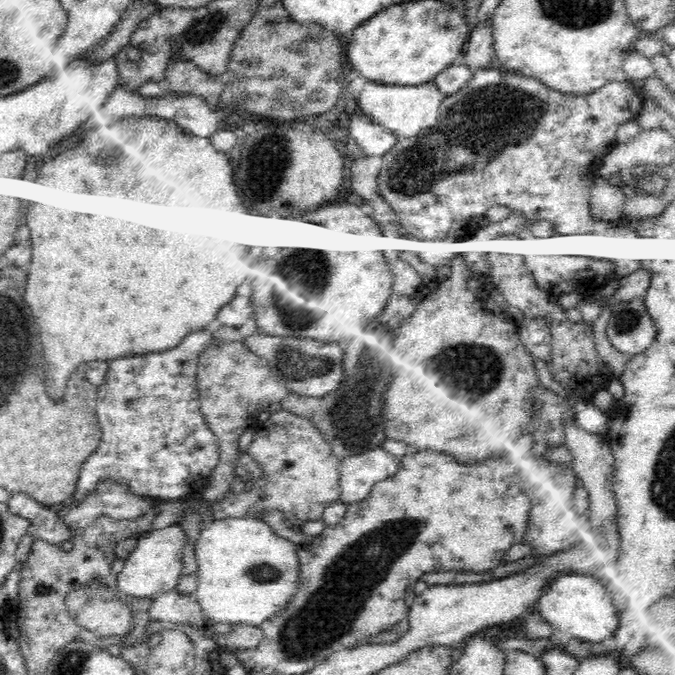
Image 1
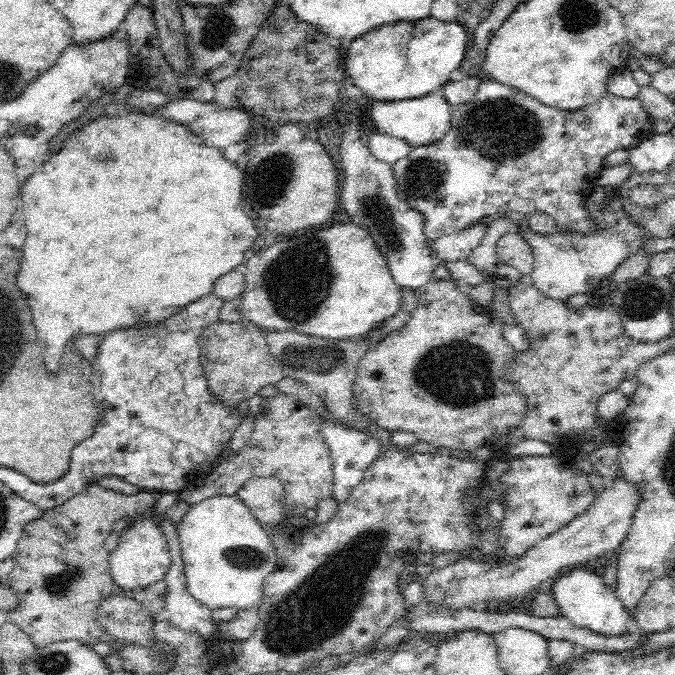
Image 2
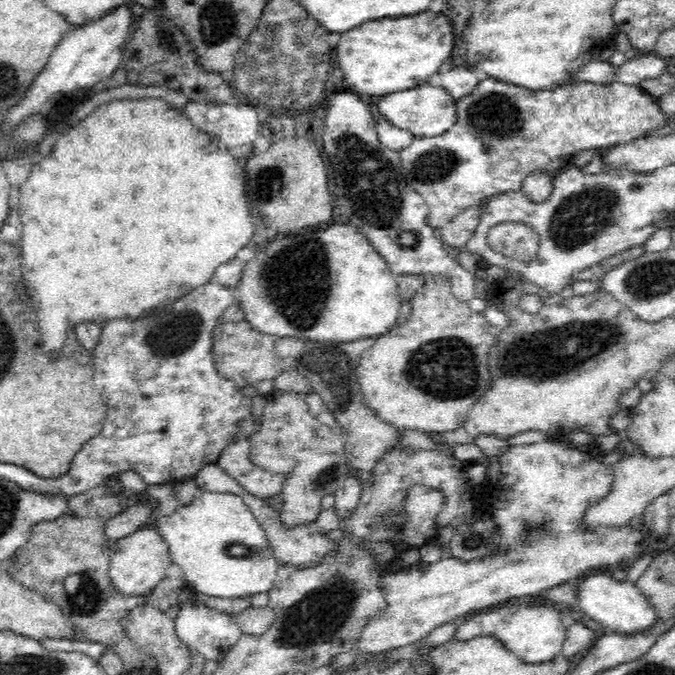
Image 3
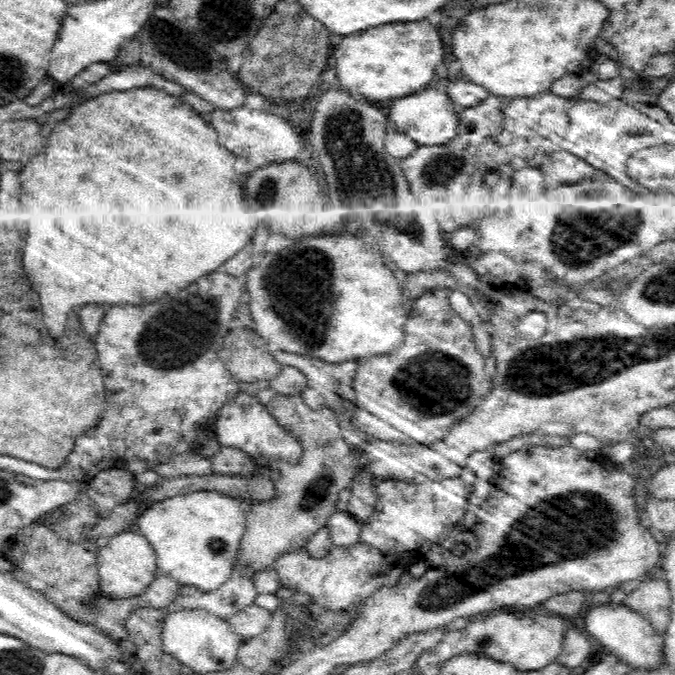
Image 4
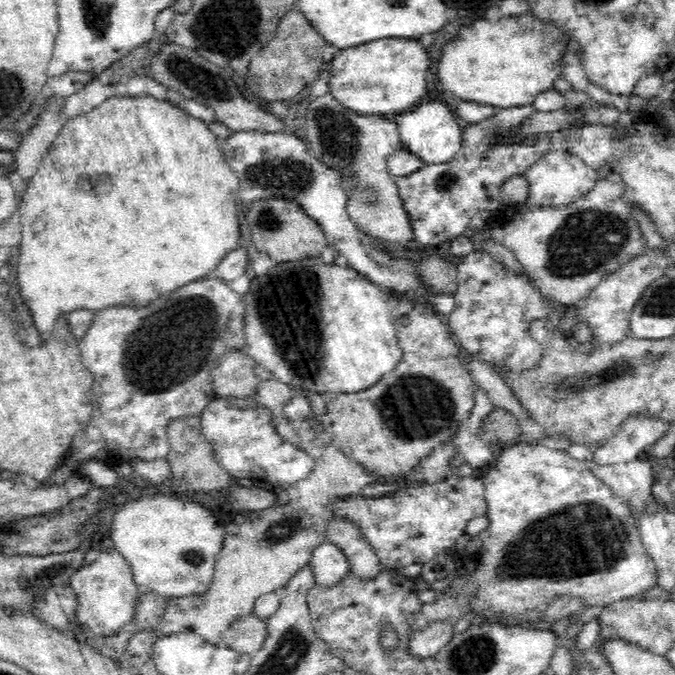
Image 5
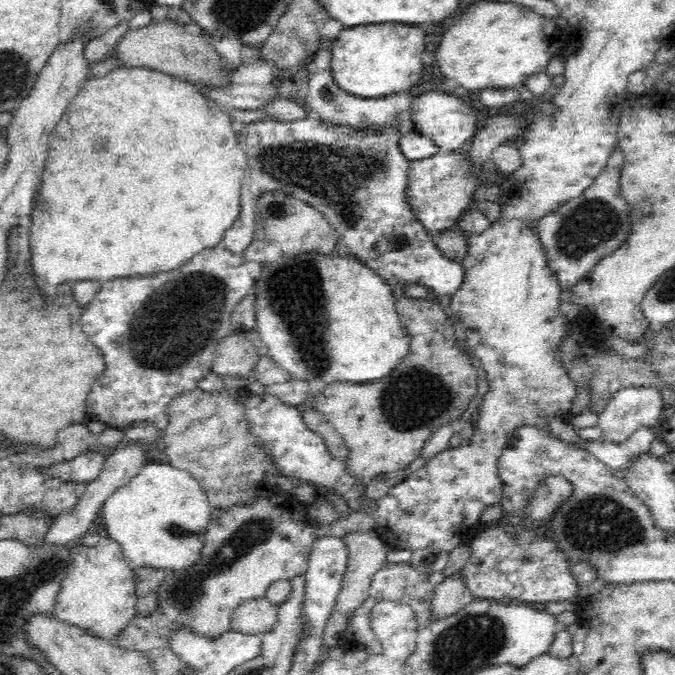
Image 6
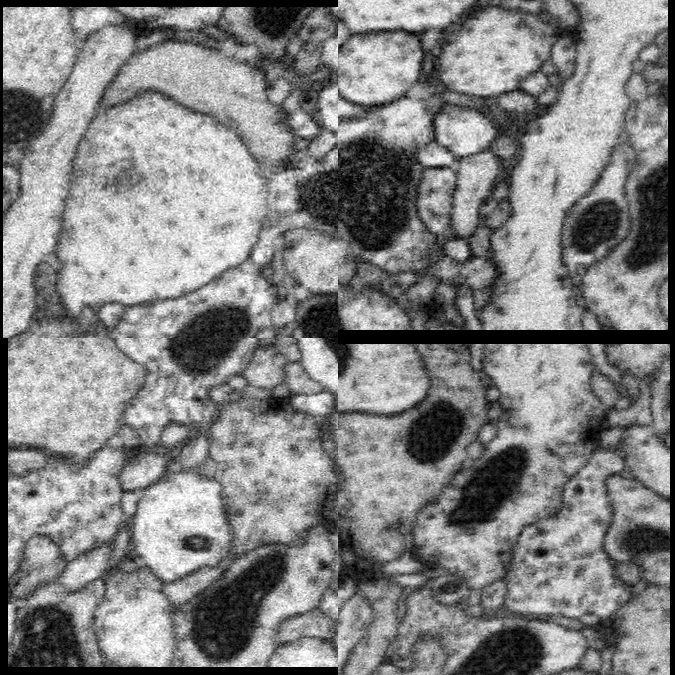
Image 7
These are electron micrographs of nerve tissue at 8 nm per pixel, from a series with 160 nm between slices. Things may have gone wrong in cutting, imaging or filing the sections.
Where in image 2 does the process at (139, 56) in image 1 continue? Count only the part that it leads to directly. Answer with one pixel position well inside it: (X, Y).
(217, 37)

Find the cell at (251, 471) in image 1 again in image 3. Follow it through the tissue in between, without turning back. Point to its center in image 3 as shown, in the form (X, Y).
(246, 357)

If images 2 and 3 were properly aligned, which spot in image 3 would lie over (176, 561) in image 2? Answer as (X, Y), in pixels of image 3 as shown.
(185, 560)

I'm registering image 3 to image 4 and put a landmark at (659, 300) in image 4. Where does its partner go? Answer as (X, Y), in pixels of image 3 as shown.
(655, 285)

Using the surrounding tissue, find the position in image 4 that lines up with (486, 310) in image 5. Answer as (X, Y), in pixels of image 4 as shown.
(497, 294)

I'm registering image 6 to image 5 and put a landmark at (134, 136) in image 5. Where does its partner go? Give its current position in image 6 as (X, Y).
(141, 118)

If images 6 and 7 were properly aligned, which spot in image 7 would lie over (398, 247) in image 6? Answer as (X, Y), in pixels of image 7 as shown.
(412, 255)

